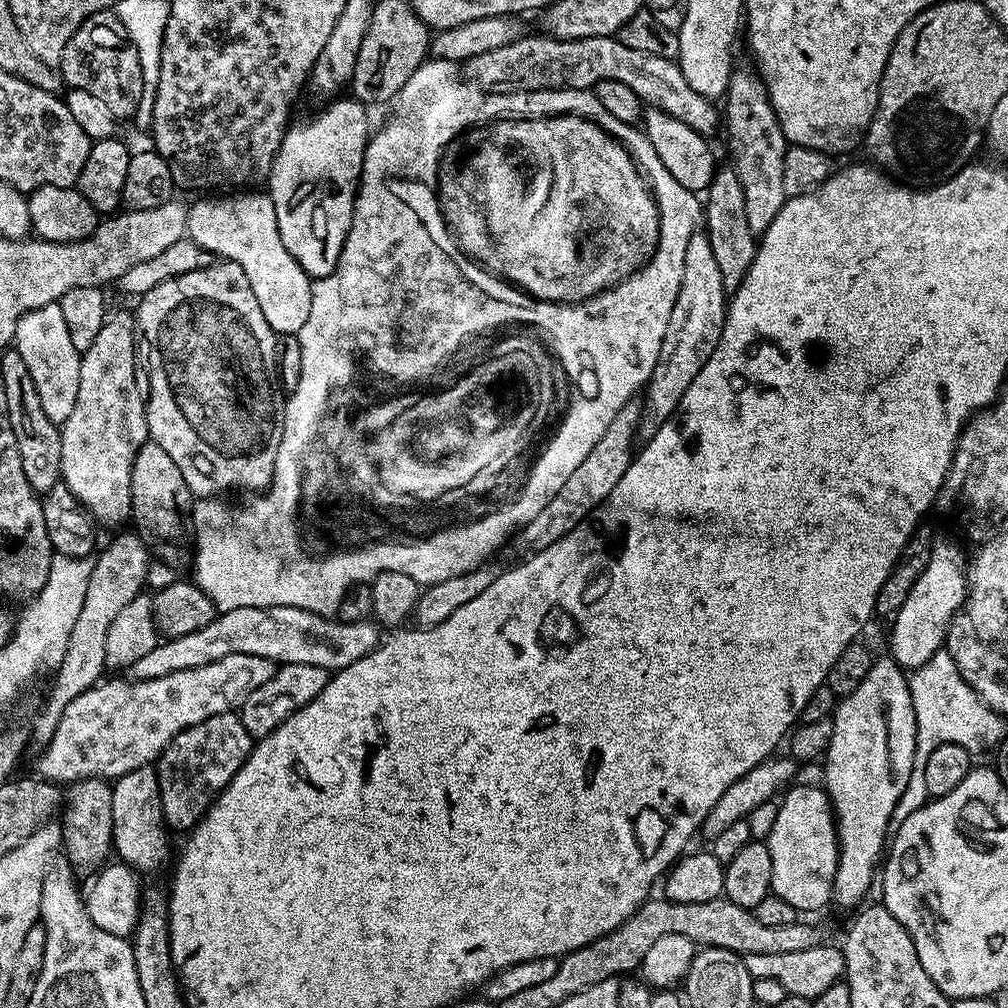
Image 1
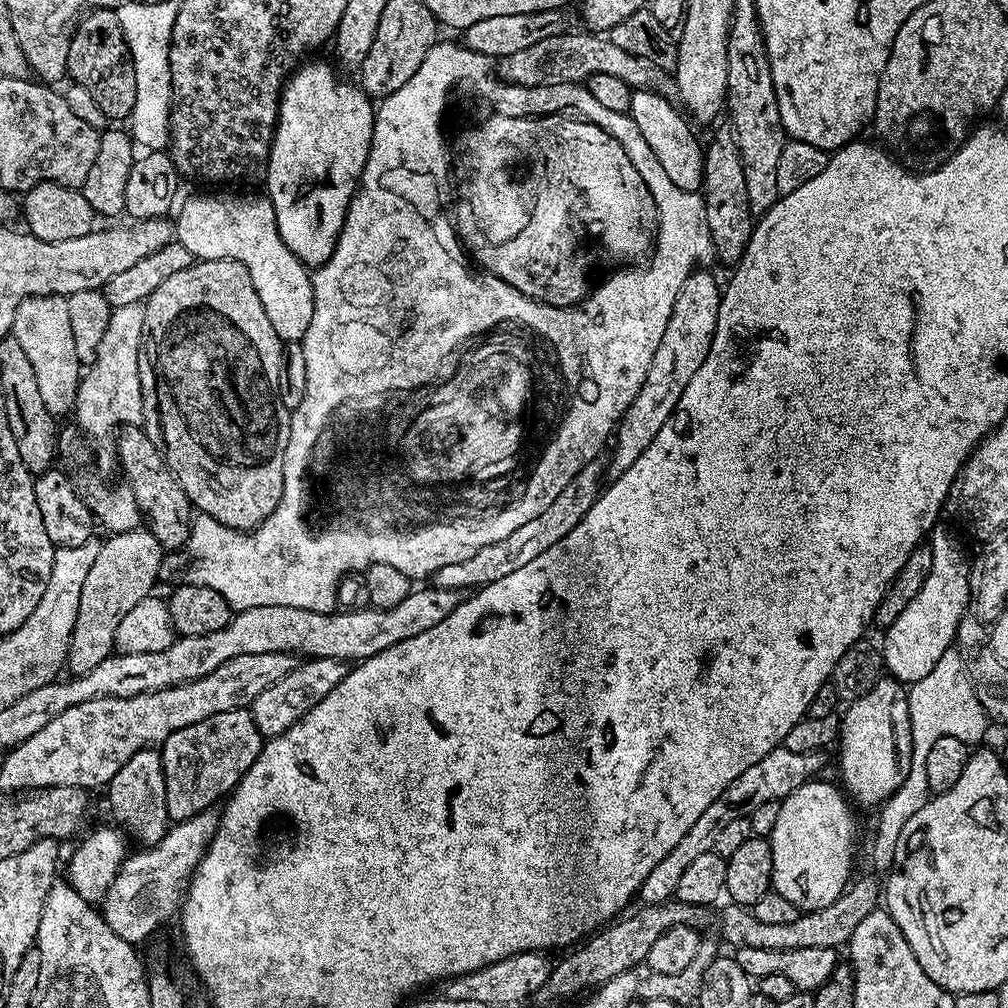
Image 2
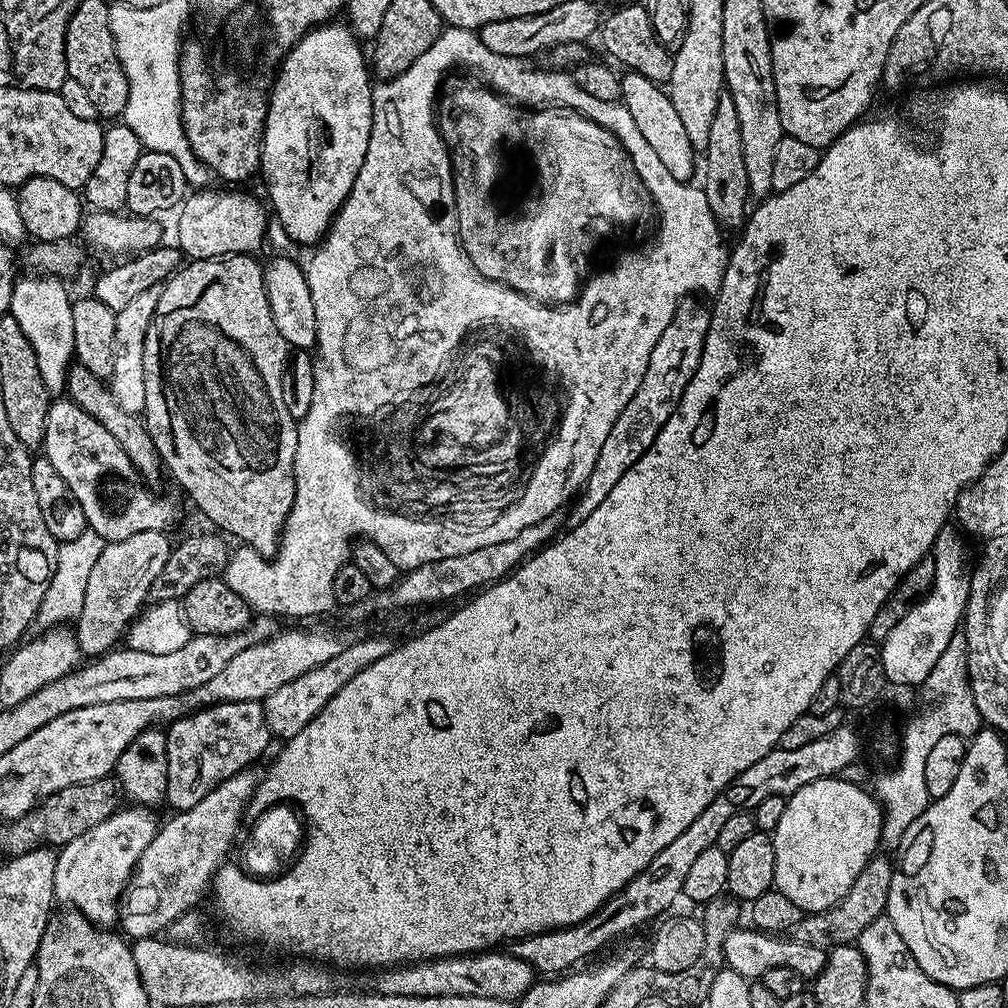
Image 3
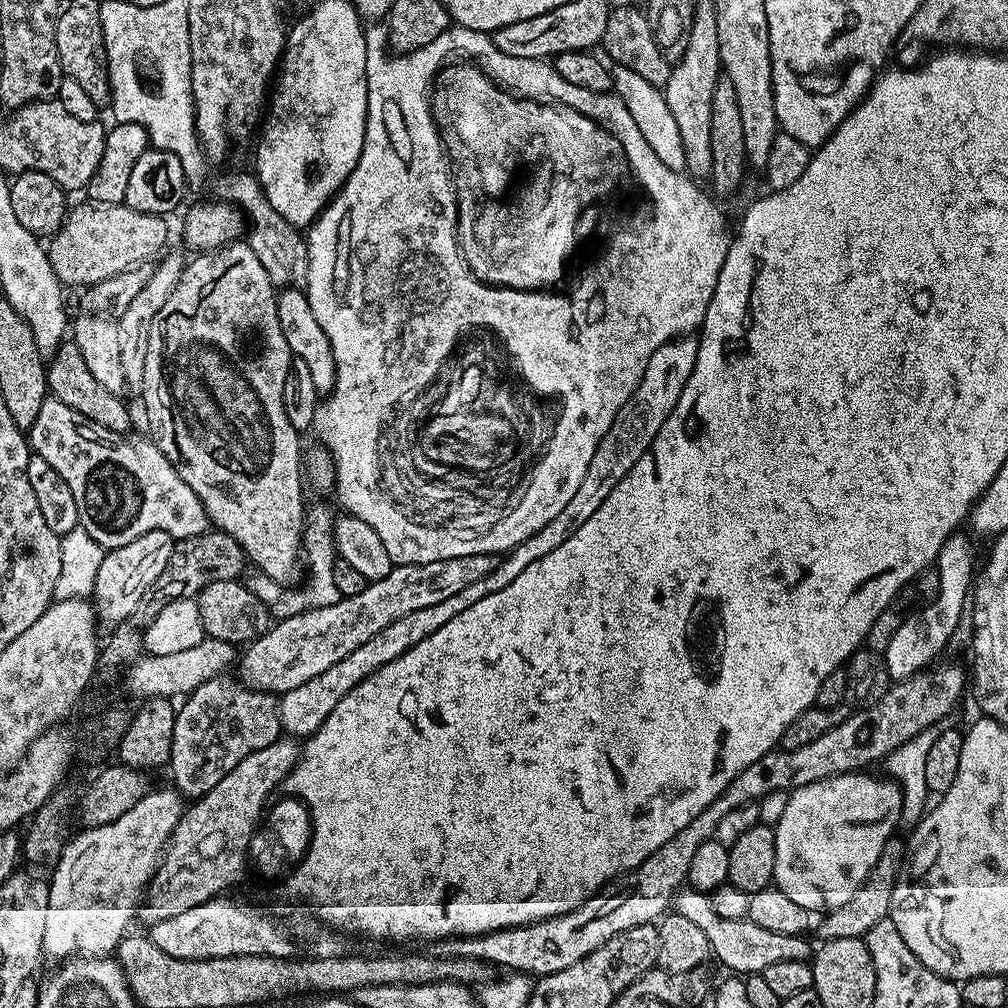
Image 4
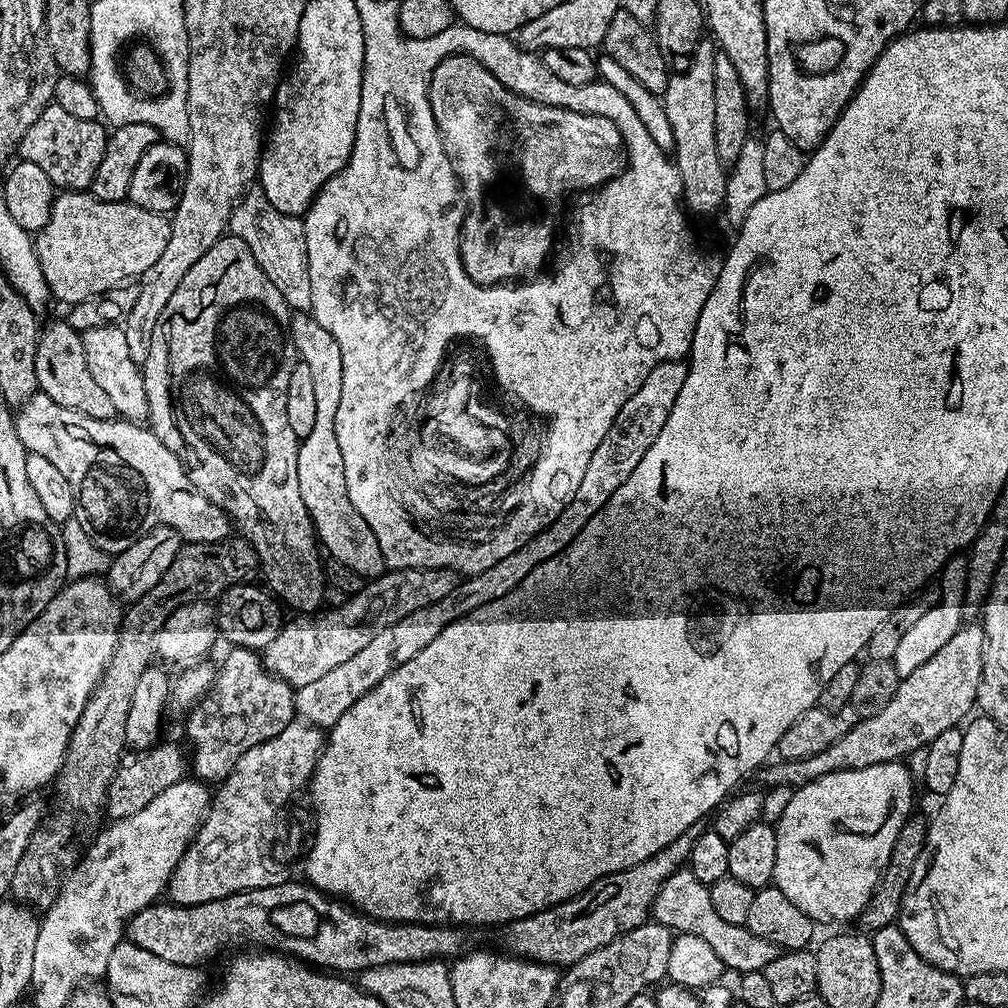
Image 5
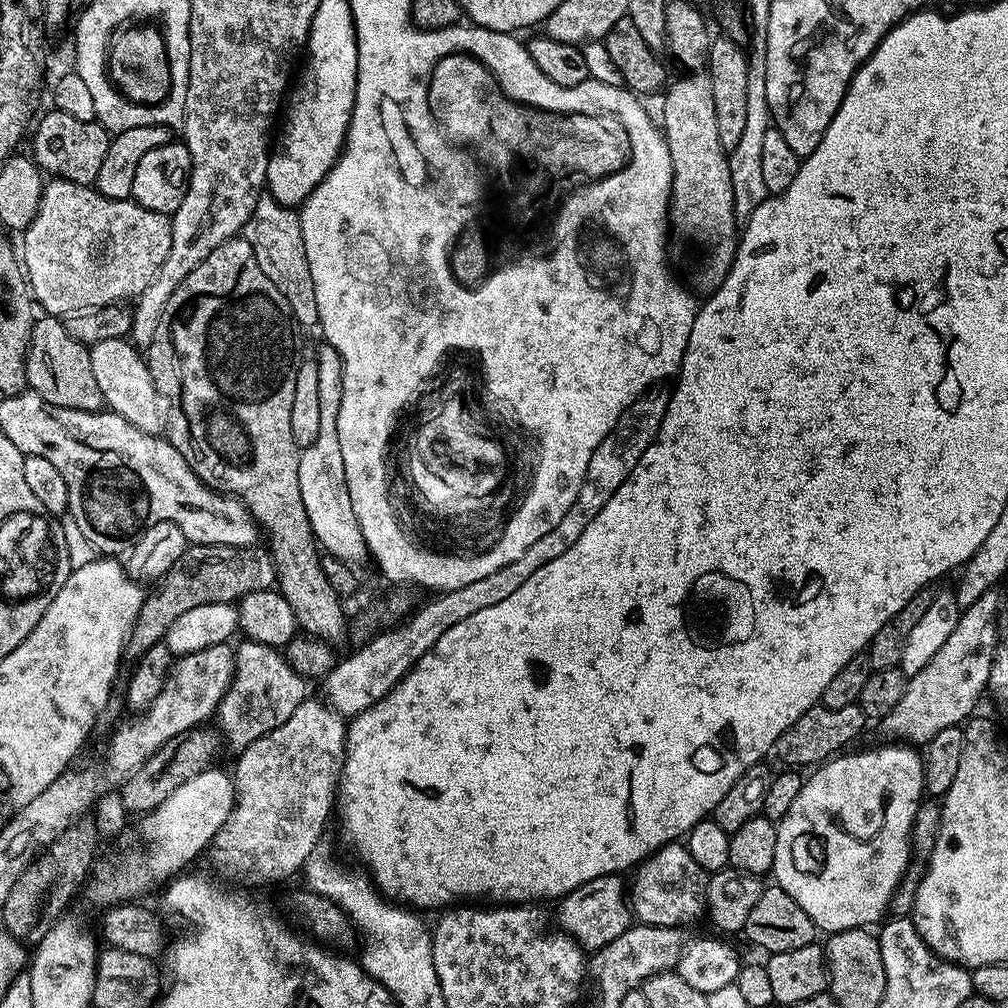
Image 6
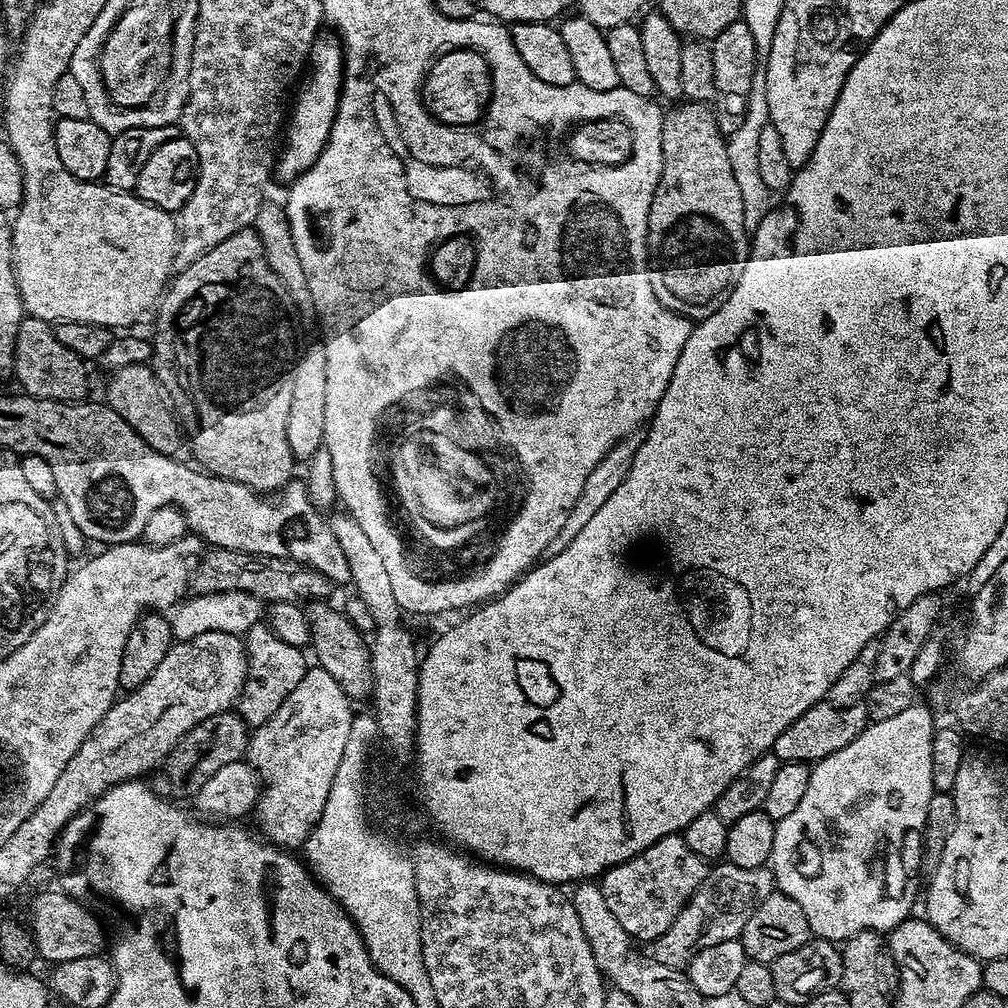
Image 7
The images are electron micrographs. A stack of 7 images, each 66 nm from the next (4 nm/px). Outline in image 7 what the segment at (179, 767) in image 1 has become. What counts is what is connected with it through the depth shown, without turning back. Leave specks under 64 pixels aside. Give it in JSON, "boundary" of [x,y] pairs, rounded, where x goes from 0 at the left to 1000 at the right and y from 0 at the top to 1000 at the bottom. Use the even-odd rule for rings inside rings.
{"boundary":[[[265,618],[253,619],[247,627],[241,628],[242,644],[246,647],[246,672],[242,678],[242,688],[236,695],[237,709],[248,720],[262,718],[280,700],[284,692],[300,677],[304,666],[302,647],[288,641],[288,637],[280,637],[276,629],[267,623]]]}

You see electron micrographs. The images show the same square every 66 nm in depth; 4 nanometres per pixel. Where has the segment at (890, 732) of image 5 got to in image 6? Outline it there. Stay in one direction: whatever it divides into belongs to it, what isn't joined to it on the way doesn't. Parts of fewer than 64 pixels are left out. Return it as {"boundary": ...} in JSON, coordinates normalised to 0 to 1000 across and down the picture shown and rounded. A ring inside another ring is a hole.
{"boundary":[[[983,585],[974,589],[970,597],[953,606],[942,633],[938,634],[915,665],[903,671],[894,694],[876,713],[875,721],[879,725],[890,726],[893,729],[890,731],[900,732],[902,735],[910,734],[913,740],[917,740],[927,732],[927,728],[931,728],[931,724],[955,719],[967,707],[964,705],[967,704],[972,689],[980,687],[984,655],[990,646],[990,638],[988,639],[988,634],[992,631],[992,623],[988,620],[992,615],[990,587]]]}

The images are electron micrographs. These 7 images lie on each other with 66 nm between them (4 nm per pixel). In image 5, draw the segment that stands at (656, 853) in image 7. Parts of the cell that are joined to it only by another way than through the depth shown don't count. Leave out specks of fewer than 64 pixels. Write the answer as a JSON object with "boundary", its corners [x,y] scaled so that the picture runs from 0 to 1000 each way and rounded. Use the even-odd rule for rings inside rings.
{"boundary":[[[682,859],[675,861],[661,875],[657,875],[657,883],[653,883],[651,894],[647,896],[646,912],[652,917],[666,921],[668,926],[688,926],[700,935],[704,935],[708,946],[716,950],[719,961],[730,963],[730,966],[739,964],[757,964],[768,950],[772,950],[775,941],[768,935],[760,935],[737,916],[717,913],[712,909],[705,893],[705,880],[692,875]]]}

